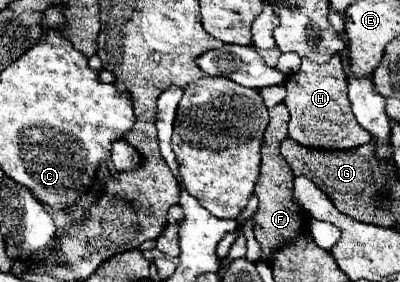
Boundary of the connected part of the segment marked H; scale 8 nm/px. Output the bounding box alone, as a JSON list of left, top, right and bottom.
[284,54,372,150]

